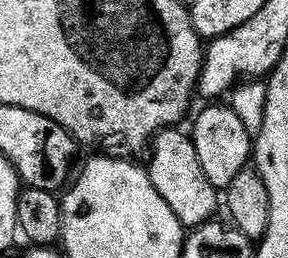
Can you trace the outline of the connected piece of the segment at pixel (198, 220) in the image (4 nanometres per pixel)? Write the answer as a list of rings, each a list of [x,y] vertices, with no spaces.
[[[179,128],[160,130],[149,143],[151,159],[145,162],[145,169],[153,188],[169,208],[173,208],[173,216],[185,228],[200,226],[212,217],[215,205],[220,205],[221,198],[215,186],[205,180],[205,172],[201,172],[201,164],[197,161],[197,148],[193,148],[190,133],[179,131]]]

